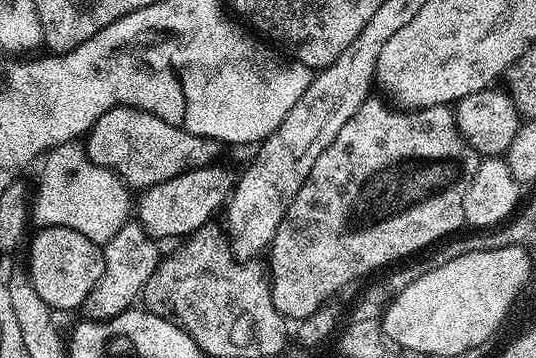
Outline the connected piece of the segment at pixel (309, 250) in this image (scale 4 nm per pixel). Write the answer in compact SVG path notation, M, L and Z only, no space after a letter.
M365 101L359 111L343 123L327 151L315 159L311 175L307 175L303 187L299 187L299 195L291 199L291 207L287 207L275 231L273 244L267 250L267 272L275 307L286 319L311 315L311 311L336 298L337 292L356 277L381 269L400 257L409 257L420 249L428 250L465 225L463 199L482 158L461 138L452 108L436 105L398 111L381 101Z

